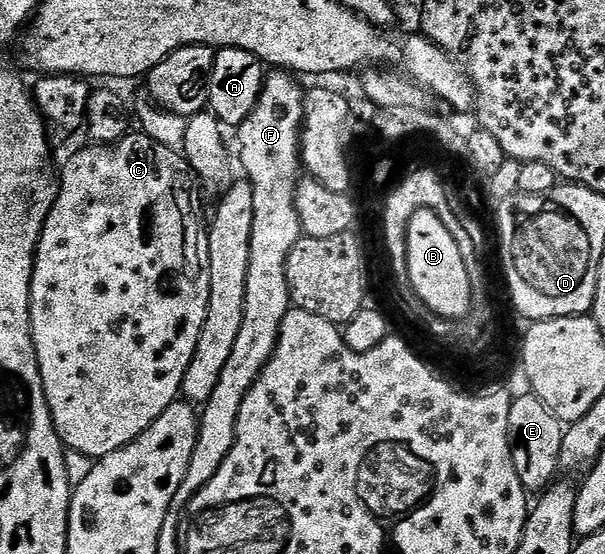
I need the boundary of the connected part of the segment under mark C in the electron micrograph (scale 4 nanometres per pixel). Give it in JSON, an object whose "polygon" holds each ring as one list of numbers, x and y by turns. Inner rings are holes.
{"polygon":[[129,134,117,140,114,144,97,143,96,148,84,148,81,152,76,152,68,160,68,165,62,168,62,179,60,180,60,193,50,210,50,214,44,223,44,229,40,235,40,241,36,247,36,265,32,268,32,341,34,350,38,358,38,370,42,374,42,386,46,394,46,402,50,406,52,421,56,427,56,432,60,436,60,441,65,449,80,451,84,455,93,458,108,456,111,452,117,452,119,448,125,448,131,440,137,440,146,429,149,428,160,416,167,413,170,405,177,403,184,387,186,370,194,358,194,350,198,346,198,338,202,334,202,326,206,322,206,314,210,306,210,254,208,253,208,228,200,221,200,212,196,209,196,184,192,167,183,155,176,148,162,146,162,142,155,141,154,138,145,134]]}

